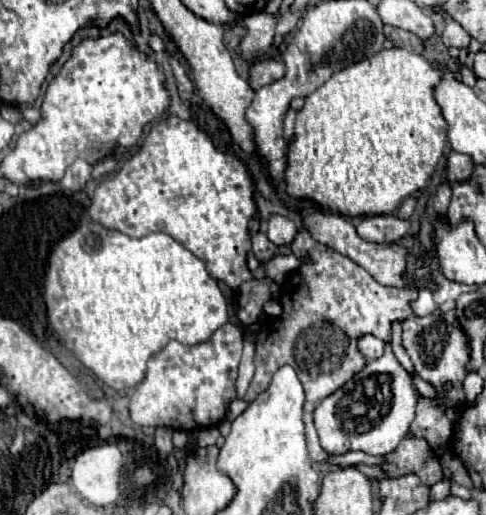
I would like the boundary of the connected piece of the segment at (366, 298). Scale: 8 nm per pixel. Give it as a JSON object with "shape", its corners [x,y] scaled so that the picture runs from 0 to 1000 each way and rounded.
{"shape":[[[626,443],[609,454],[597,485],[621,509],[609,528],[617,555],[584,555],[576,571],[580,614],[535,625],[523,691],[527,726],[502,777],[514,784],[539,757],[556,750],[564,722],[584,707],[597,707],[630,761],[626,823],[638,889],[646,897],[671,897],[675,882],[658,866],[642,823],[650,788],[749,715],[749,691],[737,680],[737,660],[749,649],[770,649],[794,664],[807,664],[807,629],[852,614],[844,586],[860,579],[860,559],[852,559],[852,551],[831,559],[778,551],[765,532],[757,532],[716,497],[646,470],[638,450]]]}

